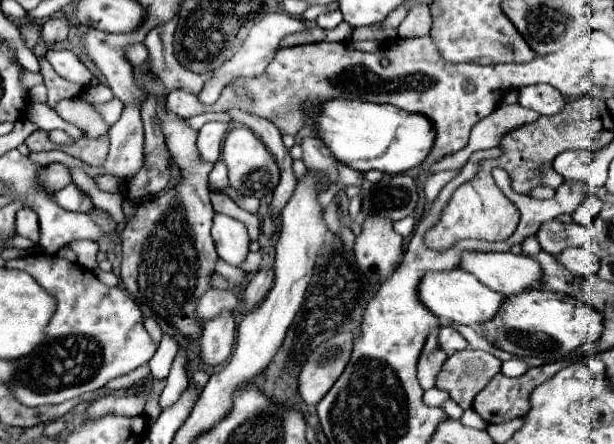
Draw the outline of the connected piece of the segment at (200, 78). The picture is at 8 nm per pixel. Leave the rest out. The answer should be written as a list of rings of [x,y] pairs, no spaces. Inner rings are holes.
[[[176,17],[174,21],[162,23],[158,27],[154,27],[146,39],[144,45],[150,51],[150,61],[152,61],[152,73],[156,73],[156,77],[160,77],[160,81],[164,81],[166,89],[188,89],[192,93],[200,93],[206,79],[212,77],[212,71],[208,73],[192,73],[188,69],[184,69],[174,53],[172,53],[172,35],[176,29]]]

